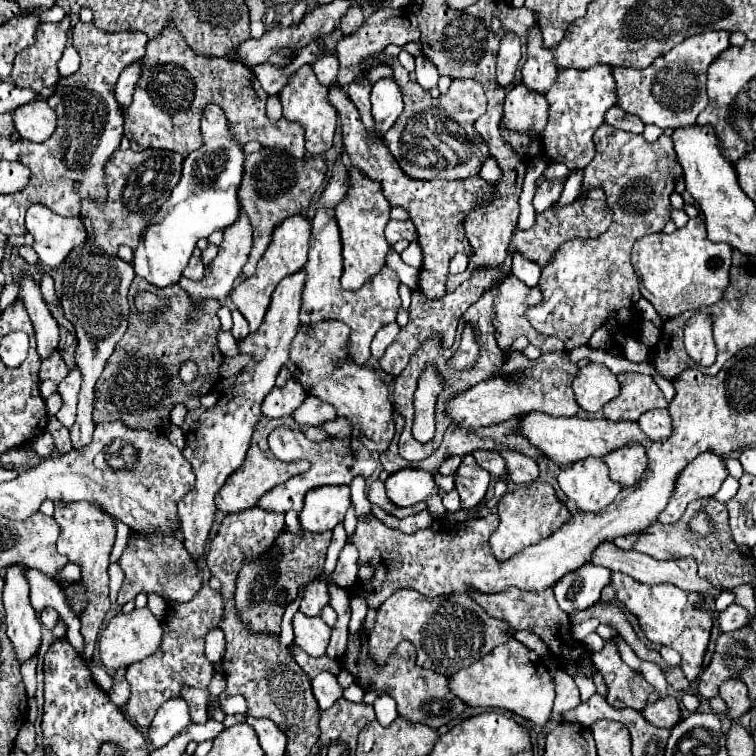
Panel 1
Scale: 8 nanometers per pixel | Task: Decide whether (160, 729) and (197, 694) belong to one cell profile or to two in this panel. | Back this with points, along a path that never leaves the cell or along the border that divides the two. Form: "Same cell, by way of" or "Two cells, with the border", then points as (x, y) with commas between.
Two cells, with the border (181, 696), (184, 696), (184, 699), (186, 699), (186, 701), (188, 702), (190, 708), (190, 715), (192, 716), (192, 719), (195, 722)

